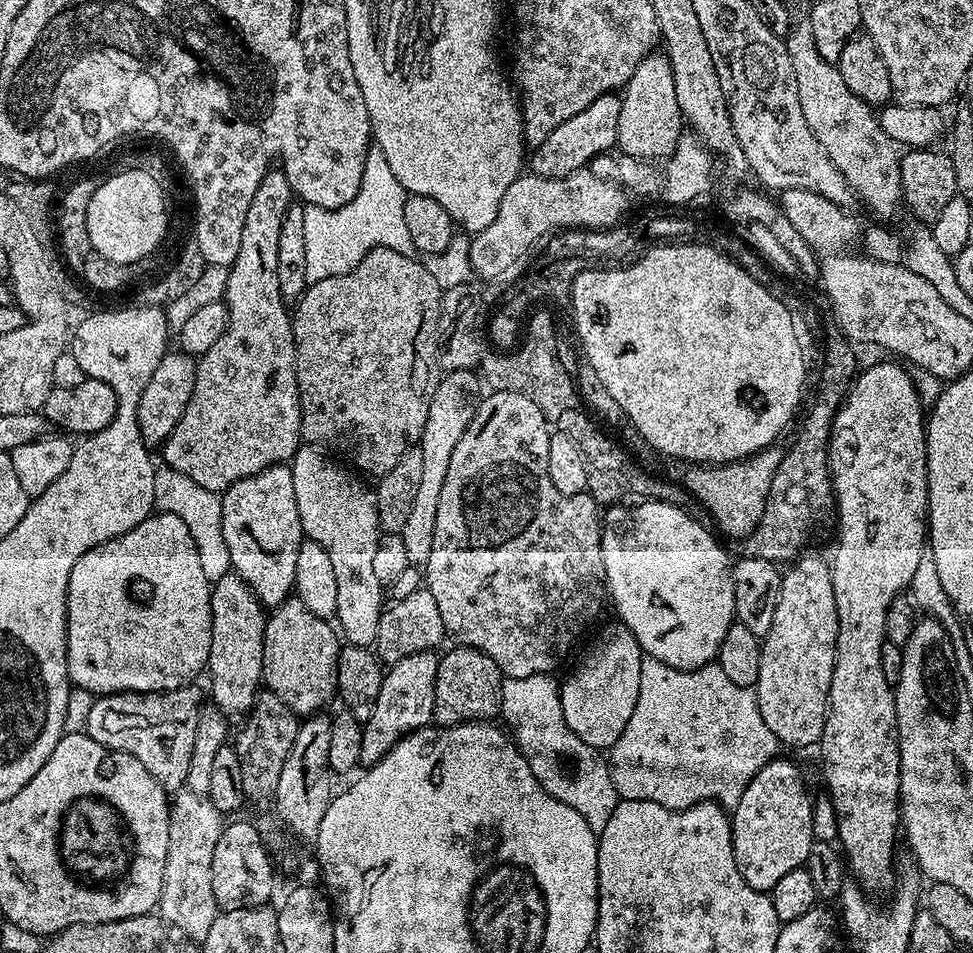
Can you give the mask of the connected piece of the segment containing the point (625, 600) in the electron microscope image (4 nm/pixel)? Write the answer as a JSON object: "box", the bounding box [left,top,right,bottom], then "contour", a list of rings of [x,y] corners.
{"box":[602,500,736,670],"contour":[[[640,500],[629,503],[627,506],[612,506],[603,513],[602,527],[602,558],[606,566],[606,578],[608,579],[607,595],[610,597],[610,604],[616,607],[619,623],[625,624],[638,638],[640,648],[645,654],[654,657],[656,660],[666,662],[666,666],[674,666],[678,670],[694,670],[704,664],[711,664],[715,661],[718,650],[722,646],[722,638],[726,638],[726,630],[734,623],[736,607],[734,606],[734,582],[732,581],[732,564],[724,553],[724,548],[704,529],[705,525],[699,520],[690,518],[682,510],[670,506],[661,500]]]}

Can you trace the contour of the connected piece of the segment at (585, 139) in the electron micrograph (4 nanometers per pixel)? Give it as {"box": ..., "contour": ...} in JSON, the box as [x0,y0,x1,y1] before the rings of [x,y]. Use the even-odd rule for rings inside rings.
{"box":[530,94,620,178],"contour":[[[605,94],[598,97],[582,114],[574,114],[574,118],[566,118],[562,126],[558,126],[546,138],[546,142],[535,145],[530,156],[531,171],[542,178],[558,178],[568,176],[571,172],[579,172],[591,162],[595,156],[616,148],[618,134],[618,114],[620,113],[620,96]]]}

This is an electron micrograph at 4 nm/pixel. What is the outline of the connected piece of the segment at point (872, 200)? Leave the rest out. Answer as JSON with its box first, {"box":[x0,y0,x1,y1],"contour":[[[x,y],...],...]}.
{"box":[786,23,902,218],"contour":[[[793,23],[786,33],[786,43],[790,62],[794,66],[794,82],[798,82],[798,102],[802,102],[802,114],[806,117],[806,126],[810,126],[814,138],[818,138],[822,150],[826,150],[830,162],[838,166],[838,170],[844,175],[858,200],[861,200],[876,215],[873,217],[884,218],[880,216],[894,215],[896,207],[899,209],[902,204],[900,156],[892,145],[895,144],[893,137],[886,135],[882,130],[873,105],[862,102],[862,98],[858,98],[858,94],[854,94],[854,90],[850,90],[846,82],[842,82],[842,74],[835,63],[818,54],[818,48],[814,46],[814,30],[811,24]]]}

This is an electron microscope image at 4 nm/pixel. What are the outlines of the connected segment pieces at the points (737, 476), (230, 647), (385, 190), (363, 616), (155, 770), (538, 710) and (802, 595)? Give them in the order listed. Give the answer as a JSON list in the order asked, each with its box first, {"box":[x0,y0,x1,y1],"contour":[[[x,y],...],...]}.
[{"box":[667,443,785,536],"contour":[[[779,443],[770,444],[760,452],[753,452],[731,464],[698,464],[686,460],[669,463],[667,479],[680,484],[700,505],[708,511],[711,523],[716,523],[728,536],[749,536],[762,522],[762,510],[766,510],[766,498],[770,498],[770,482],[774,482],[774,470],[782,462],[785,449]]]},{"box":[206,572,265,718],"contour":[[[228,572],[212,584],[212,637],[206,672],[212,675],[211,703],[229,718],[243,717],[262,691],[265,619],[264,605],[235,572]]]},{"box":[305,147,413,284],"contour":[[[378,147],[369,148],[362,186],[351,202],[341,208],[305,207],[308,283],[313,284],[322,278],[334,278],[354,270],[354,266],[358,266],[358,262],[362,262],[370,250],[378,247],[398,250],[398,254],[413,255],[410,230],[406,230],[405,195],[402,182],[394,178],[390,165],[386,163],[386,154],[382,154]]]},{"box":[290,446,386,646],"contour":[[[301,446],[292,455],[290,467],[298,518],[302,518],[305,537],[318,542],[334,566],[338,585],[334,620],[343,639],[350,644],[372,646],[376,642],[380,616],[386,607],[385,589],[378,582],[378,574],[374,574],[374,554],[378,554],[382,535],[376,497],[373,489],[359,480],[359,475],[353,474],[347,467],[339,468],[335,459],[327,458],[332,459],[315,446]]]},{"box":[83,686,202,794],"contour":[[[185,686],[175,688],[169,692],[109,692],[100,694],[95,697],[93,706],[90,707],[90,716],[86,719],[83,731],[88,733],[90,738],[94,738],[94,742],[98,742],[102,746],[111,748],[114,752],[125,752],[134,758],[138,758],[138,762],[142,762],[142,766],[146,766],[146,770],[150,770],[150,774],[169,794],[175,794],[187,785],[188,775],[190,774],[190,754],[194,754],[194,734],[198,731],[198,718],[202,711],[202,699],[200,700],[200,692],[196,686]]]},{"box":[500,674,618,834],"contour":[[[545,674],[505,679],[500,716],[510,729],[520,753],[528,759],[534,778],[538,778],[540,785],[551,796],[578,810],[592,831],[599,834],[606,822],[610,822],[610,814],[614,814],[618,803],[614,778],[608,769],[609,761],[605,757],[603,760],[597,749],[582,742],[582,738],[578,738],[578,734],[574,734],[574,730],[566,724],[566,714],[562,714],[560,701],[560,684],[556,678],[555,675]]]},{"box":[755,555,838,748],"contour":[[[801,555],[785,571],[780,578],[780,593],[778,594],[778,606],[774,609],[774,626],[770,626],[770,630],[762,638],[760,646],[760,661],[758,662],[758,682],[755,686],[756,701],[758,702],[758,710],[762,714],[762,722],[766,722],[766,726],[770,726],[770,734],[774,734],[774,738],[780,740],[781,745],[792,748],[808,748],[819,745],[820,735],[824,729],[824,723],[828,717],[828,695],[830,694],[830,682],[834,674],[834,662],[836,661],[836,639],[838,638],[838,606],[834,606],[834,586],[832,585],[832,570],[827,559],[824,560],[820,556]]]}]

